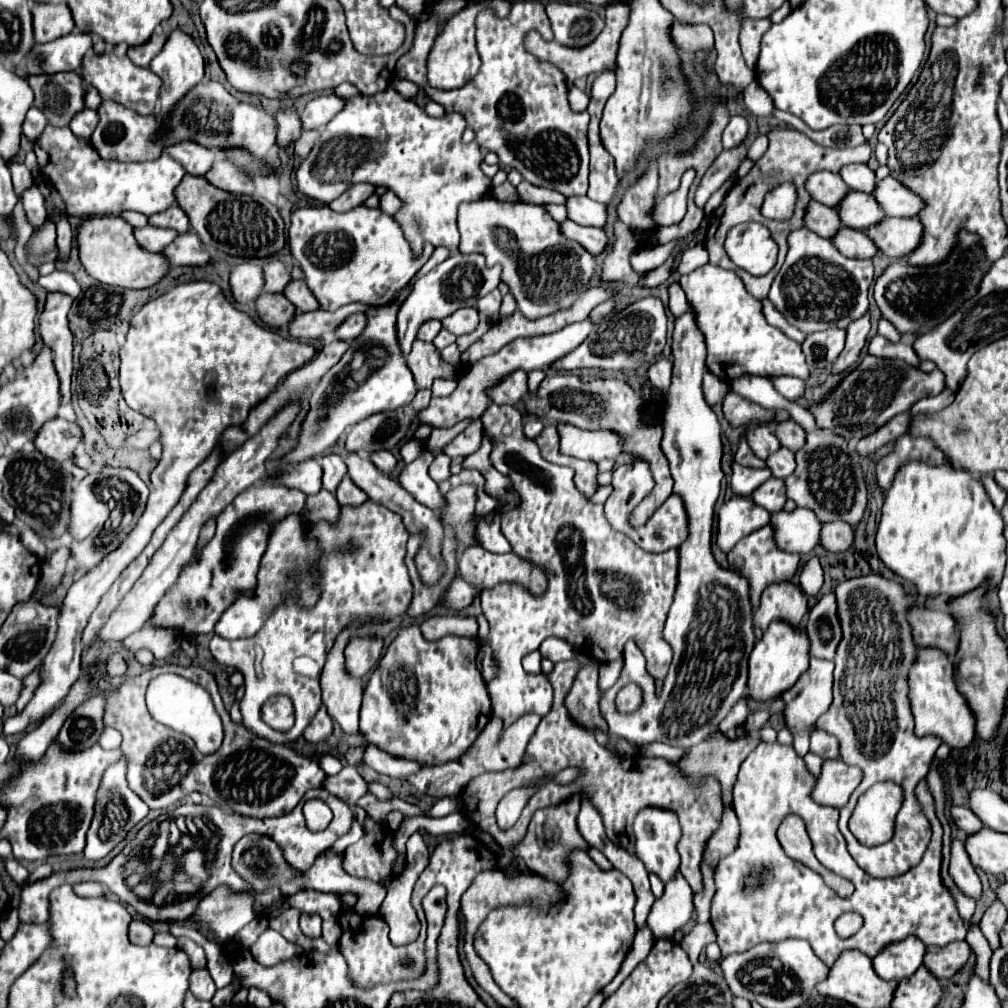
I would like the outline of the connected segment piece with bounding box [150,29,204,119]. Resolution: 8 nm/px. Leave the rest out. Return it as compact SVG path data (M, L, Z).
M174 29L168 37L168 41L164 43L162 51L150 61L150 69L162 79L162 87L160 87L160 105L158 105L158 119L164 119L166 117L166 111L168 107L174 107L176 99L186 95L186 91L190 91L190 87L194 87L202 77L204 77L204 59L202 59L202 53L198 49L198 45L194 43L194 39L180 31L180 29Z

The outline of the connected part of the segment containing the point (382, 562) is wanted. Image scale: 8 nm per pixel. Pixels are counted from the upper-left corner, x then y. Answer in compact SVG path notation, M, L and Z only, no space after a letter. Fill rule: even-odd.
M366 501L362 507L342 507L342 515L340 521L336 525L330 523L316 523L316 525L306 525L308 533L312 537L318 537L320 547L324 549L324 555L320 559L320 601L312 611L302 611L296 607L294 603L294 593L288 597L286 603L282 603L274 615L266 621L266 625L250 639L234 639L226 640L214 635L210 640L210 653L214 655L214 659L220 665L228 665L238 669L244 675L244 685L246 685L246 693L240 701L240 711L242 711L242 723L254 731L256 735L272 741L272 743L292 743L296 741L302 731L306 729L306 725L314 719L316 711L320 709L322 701L320 701L320 671L324 667L326 661L326 651L330 651L330 647L334 645L334 635L338 635L338 631L342 631L342 627L346 627L346 623L352 621L352 617L356 615L368 615L372 619L392 619L400 613L404 613L412 601L412 583L408 577L408 569L404 565L404 555L406 555L406 543L408 543L408 531L402 523L400 515L394 515L392 511L388 511L382 505L376 505L374 501ZM296 659L310 659L314 661L314 665L318 669L294 669ZM270 695L288 695L294 703L294 711L296 711L296 723L290 731L280 733L274 731L272 727L268 727L262 719L260 719L260 707L262 703L270 697Z

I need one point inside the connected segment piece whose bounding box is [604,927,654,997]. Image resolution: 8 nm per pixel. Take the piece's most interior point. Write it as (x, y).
(643, 942)

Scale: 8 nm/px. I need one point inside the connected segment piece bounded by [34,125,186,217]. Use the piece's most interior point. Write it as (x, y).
(89, 185)

